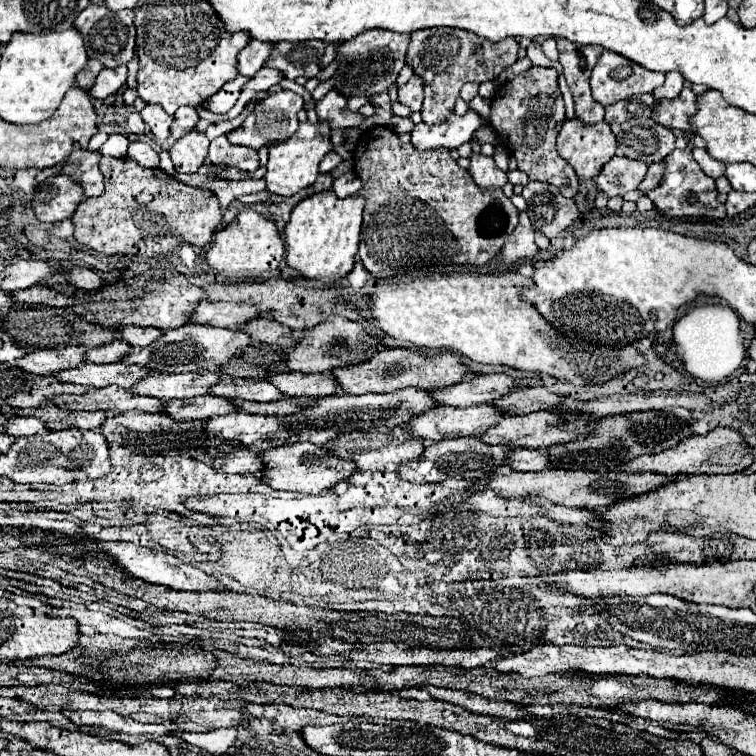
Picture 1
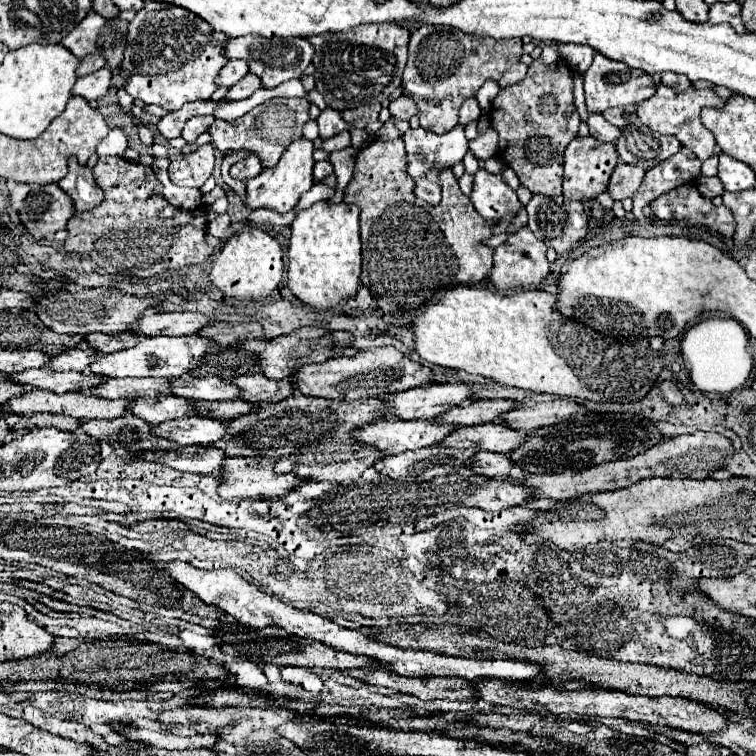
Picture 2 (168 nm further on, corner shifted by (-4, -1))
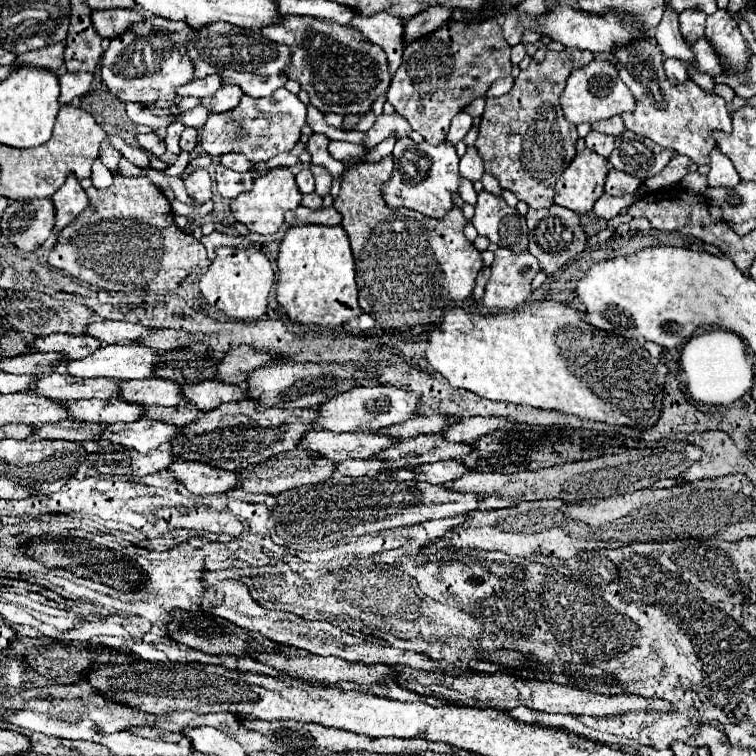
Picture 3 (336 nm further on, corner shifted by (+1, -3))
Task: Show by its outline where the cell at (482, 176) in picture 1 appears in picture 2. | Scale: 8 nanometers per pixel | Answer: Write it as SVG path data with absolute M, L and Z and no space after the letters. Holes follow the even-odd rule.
M480 169L474 175L474 191L470 195L474 209L488 223L500 223L506 215L518 215L522 203L516 193L504 183L502 175L492 175Z

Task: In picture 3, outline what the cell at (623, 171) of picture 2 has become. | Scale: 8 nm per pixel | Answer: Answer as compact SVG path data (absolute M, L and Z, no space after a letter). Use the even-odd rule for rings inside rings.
M613 167L609 169L609 175L607 175L607 183L605 183L605 193L609 195L631 195L639 189L641 185L641 179L637 179L635 175L629 175L629 173L623 173L623 171L615 171Z

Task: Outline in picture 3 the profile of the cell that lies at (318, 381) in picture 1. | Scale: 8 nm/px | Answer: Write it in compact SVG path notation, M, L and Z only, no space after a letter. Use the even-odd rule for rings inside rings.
M203 381L197 385L185 385L183 393L191 403L195 403L201 411L211 411L227 401L243 401L245 385L231 385L221 381Z

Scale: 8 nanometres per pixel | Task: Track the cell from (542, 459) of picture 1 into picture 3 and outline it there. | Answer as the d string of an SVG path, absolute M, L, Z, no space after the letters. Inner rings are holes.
M449 459L449 461L421 465L421 467L417 467L415 475L417 475L417 481L445 485L445 483L453 483L453 479L459 479L467 471L469 471L469 467L463 467L463 461Z

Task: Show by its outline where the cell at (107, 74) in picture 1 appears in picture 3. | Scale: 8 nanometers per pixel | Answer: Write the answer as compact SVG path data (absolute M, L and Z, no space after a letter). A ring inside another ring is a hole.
M61 71L59 75L59 83L61 83L61 95L59 95L59 103L71 103L77 97L85 97L91 89L93 83L93 73L67 73Z

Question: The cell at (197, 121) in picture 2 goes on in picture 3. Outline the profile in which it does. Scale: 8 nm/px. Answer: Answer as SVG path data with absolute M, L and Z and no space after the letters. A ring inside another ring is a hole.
M185 127L183 135L181 135L181 149L191 153L197 147L197 135L199 135L199 131L195 127Z

